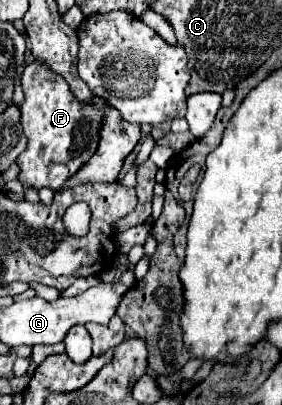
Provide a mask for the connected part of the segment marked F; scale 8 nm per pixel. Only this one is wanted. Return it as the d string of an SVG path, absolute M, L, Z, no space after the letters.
M39 60L27 62L25 72L21 74L21 86L25 92L21 124L29 144L17 158L21 168L19 180L37 190L43 186L57 190L97 152L97 144L101 140L99 132L105 120L105 108L109 104L99 96L93 96L93 102L89 104L79 102L69 90L69 84Z

